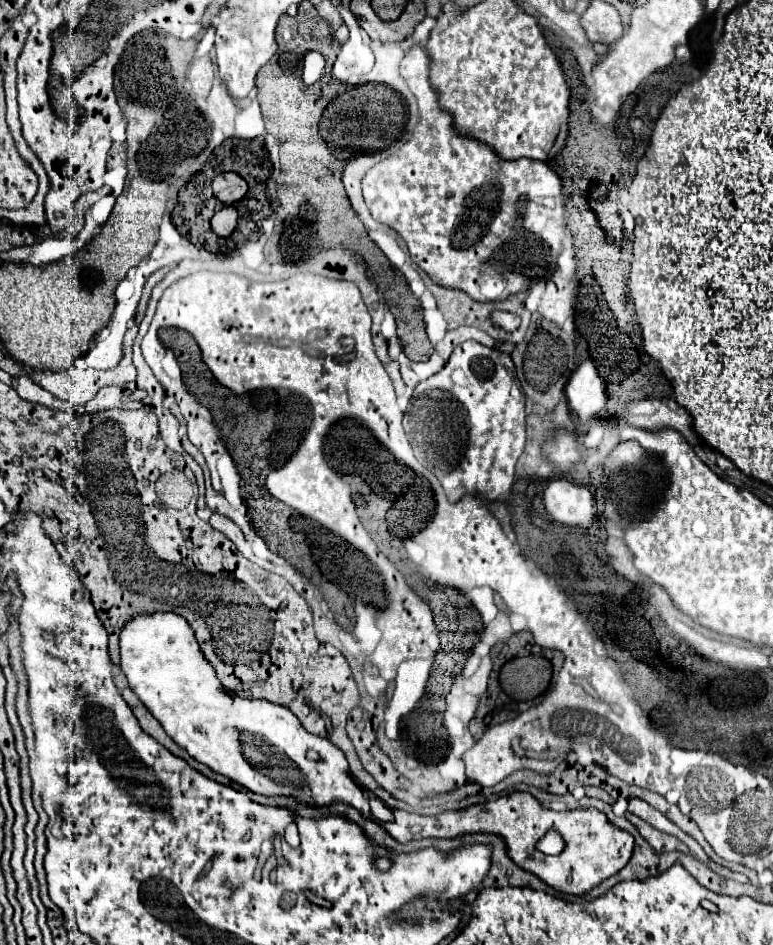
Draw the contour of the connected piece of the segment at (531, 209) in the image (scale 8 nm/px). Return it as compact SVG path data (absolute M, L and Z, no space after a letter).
M413 45L407 55L403 57L401 65L399 65L399 73L401 77L407 81L411 93L415 95L417 99L417 105L419 105L419 123L413 131L413 137L391 157L379 161L377 165L373 165L367 175L363 177L361 185L363 185L363 197L365 197L365 203L373 215L375 221L395 229L401 239L407 243L407 249L411 253L411 259L441 287L455 287L455 289L461 289L465 291L469 297L471 295L477 295L473 297L475 301L503 301L507 299L509 295L515 295L515 293L521 293L521 291L529 291L539 279L545 279L549 277L555 267L557 267L557 257L563 249L563 237L565 237L565 205L563 205L563 193L561 193L561 179L559 175L553 171L553 168L548 162L535 161L535 159L517 159L517 161L507 161L507 159L501 159L493 147L485 145L483 141L477 141L473 137L463 137L463 133L459 133L455 129L455 123L453 123L453 115L445 109L441 109L439 105L439 93L435 91L435 87L431 85L429 81L429 71L431 71L431 57L427 55L427 49L425 45Z

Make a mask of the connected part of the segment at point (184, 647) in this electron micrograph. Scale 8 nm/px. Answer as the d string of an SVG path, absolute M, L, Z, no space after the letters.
M157 611L131 617L121 629L119 649L121 671L127 675L133 693L161 723L165 733L199 763L205 763L213 771L231 777L259 795L293 795L313 805L345 801L357 807L363 815L369 815L369 801L375 799L375 795L355 783L343 751L339 751L329 739L305 731L299 719L287 707L265 699L243 699L225 691L217 679L215 667L203 657L201 647L195 641L195 631L181 615Z

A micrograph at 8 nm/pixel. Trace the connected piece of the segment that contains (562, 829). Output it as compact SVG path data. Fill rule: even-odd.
M513 791L509 795L503 795L495 801L489 801L485 805L471 805L469 809L459 809L459 813L515 813L515 817L527 817L523 825L383 825L397 841L411 841L411 839L423 839L423 837L457 837L463 833L499 833L505 837L509 857L523 867L525 871L535 873L539 879L543 879L547 885L551 885L557 891L569 893L569 895L585 895L591 889L595 889L599 883L621 871L631 855L635 839L627 831L619 829L591 829L591 807L589 809L575 809L575 811L551 811L541 807L541 803L525 791ZM557 829L557 833L563 837L563 851L561 855L545 855L537 849L537 841L549 831Z

